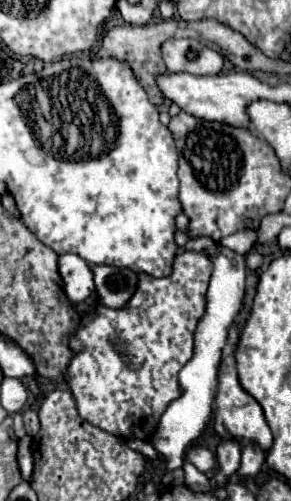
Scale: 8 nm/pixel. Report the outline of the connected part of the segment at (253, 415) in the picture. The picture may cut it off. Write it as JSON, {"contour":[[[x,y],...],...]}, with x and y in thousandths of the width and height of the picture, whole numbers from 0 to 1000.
{"contour":[[[804,705],[777,713],[756,729],[749,745],[749,780],[742,780],[742,824],[735,824],[735,856],[756,872],[797,872],[825,888],[845,888],[859,880],[880,880],[907,900],[935,892],[935,864],[914,844],[914,832],[900,824],[893,804],[832,776],[811,745],[811,717]]]}

